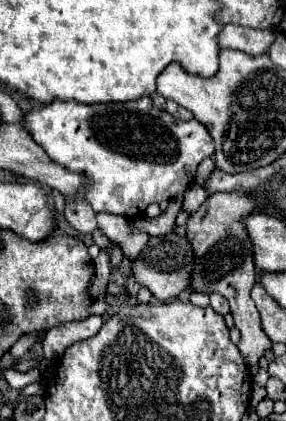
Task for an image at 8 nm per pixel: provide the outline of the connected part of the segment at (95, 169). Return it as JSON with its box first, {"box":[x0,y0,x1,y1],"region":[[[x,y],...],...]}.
{"box":[22,96,214,218],"region":[[[150,96],[132,102],[108,102],[108,104],[80,104],[54,100],[46,106],[38,106],[22,116],[22,126],[32,134],[34,142],[44,148],[48,158],[62,168],[82,174],[88,184],[78,194],[94,212],[110,212],[126,218],[144,216],[144,210],[152,202],[170,200],[190,188],[198,164],[214,154],[214,142],[208,130],[198,120],[176,120],[166,110],[154,106]]]}

